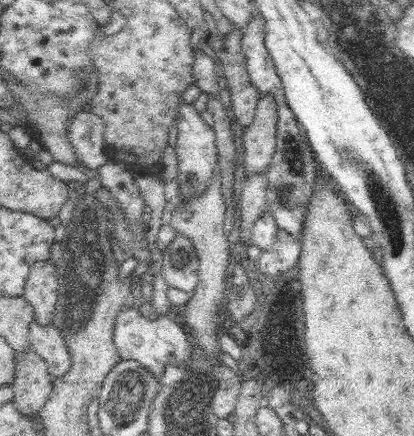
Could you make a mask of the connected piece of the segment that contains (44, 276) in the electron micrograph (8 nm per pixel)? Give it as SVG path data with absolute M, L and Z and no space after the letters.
M51 260L35 262L29 270L23 298L33 306L35 322L39 326L47 326L53 322L57 296L59 296L57 266Z

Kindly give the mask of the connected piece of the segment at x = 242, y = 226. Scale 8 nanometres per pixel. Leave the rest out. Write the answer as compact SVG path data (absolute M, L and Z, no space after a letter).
M257 174L245 180L241 194L239 194L239 212L241 212L241 222L239 222L239 236L243 246L253 244L253 224L267 212L265 210L265 190L267 190L267 174Z

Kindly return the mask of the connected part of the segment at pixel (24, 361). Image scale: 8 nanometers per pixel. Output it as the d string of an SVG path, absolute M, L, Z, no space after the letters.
M31 348L29 352L15 352L15 380L13 386L13 404L17 412L35 420L37 412L49 400L53 390L53 378L47 372L47 366L39 354Z

